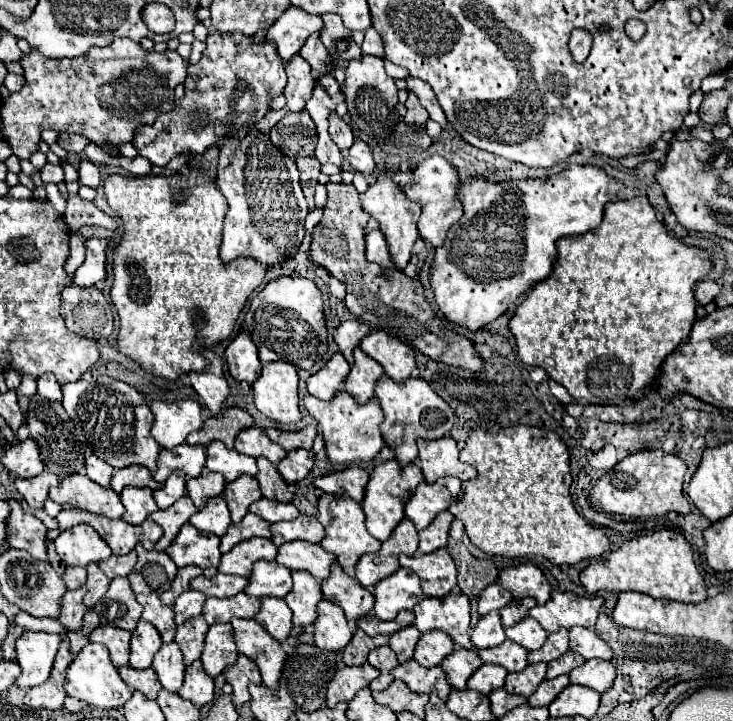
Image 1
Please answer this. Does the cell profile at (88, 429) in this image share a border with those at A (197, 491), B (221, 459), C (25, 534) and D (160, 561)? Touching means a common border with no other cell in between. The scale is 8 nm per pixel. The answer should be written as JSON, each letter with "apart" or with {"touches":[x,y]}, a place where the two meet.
{"A":"apart","B":"apart","C":"apart","D":"apart"}

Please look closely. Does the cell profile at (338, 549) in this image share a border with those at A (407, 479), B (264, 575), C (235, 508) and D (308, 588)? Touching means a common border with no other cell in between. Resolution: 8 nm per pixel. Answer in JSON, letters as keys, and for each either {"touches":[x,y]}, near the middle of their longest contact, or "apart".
{"A":{"touches":[365,525]},"B":"apart","C":"apart","D":"apart"}

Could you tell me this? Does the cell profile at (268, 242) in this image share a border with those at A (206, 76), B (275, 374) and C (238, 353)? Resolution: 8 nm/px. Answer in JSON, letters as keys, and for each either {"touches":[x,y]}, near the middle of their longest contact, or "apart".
{"A":{"touches":[237,138]},"B":"apart","C":"apart"}

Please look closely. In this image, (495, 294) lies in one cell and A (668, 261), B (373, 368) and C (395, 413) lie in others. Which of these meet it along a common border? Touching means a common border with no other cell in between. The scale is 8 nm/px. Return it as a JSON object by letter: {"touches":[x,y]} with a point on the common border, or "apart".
{"A":{"touches":[572,235]},"B":"apart","C":"apart"}

